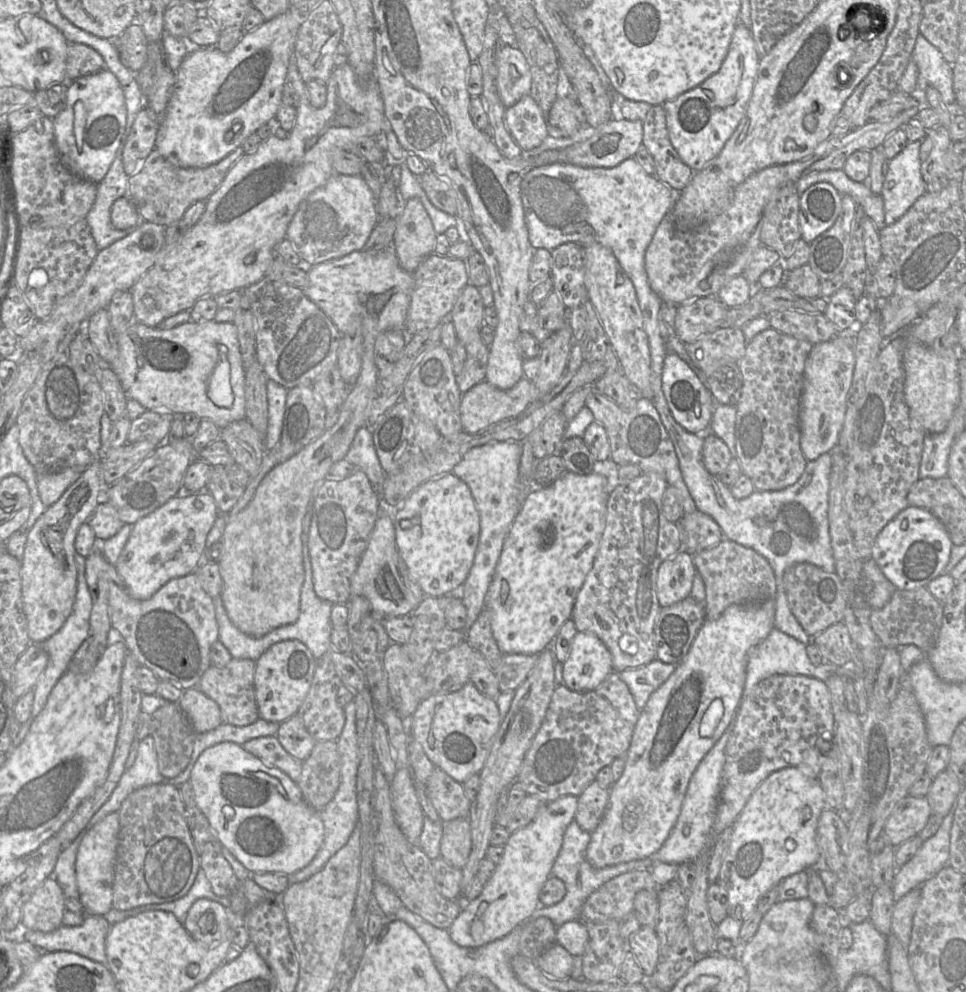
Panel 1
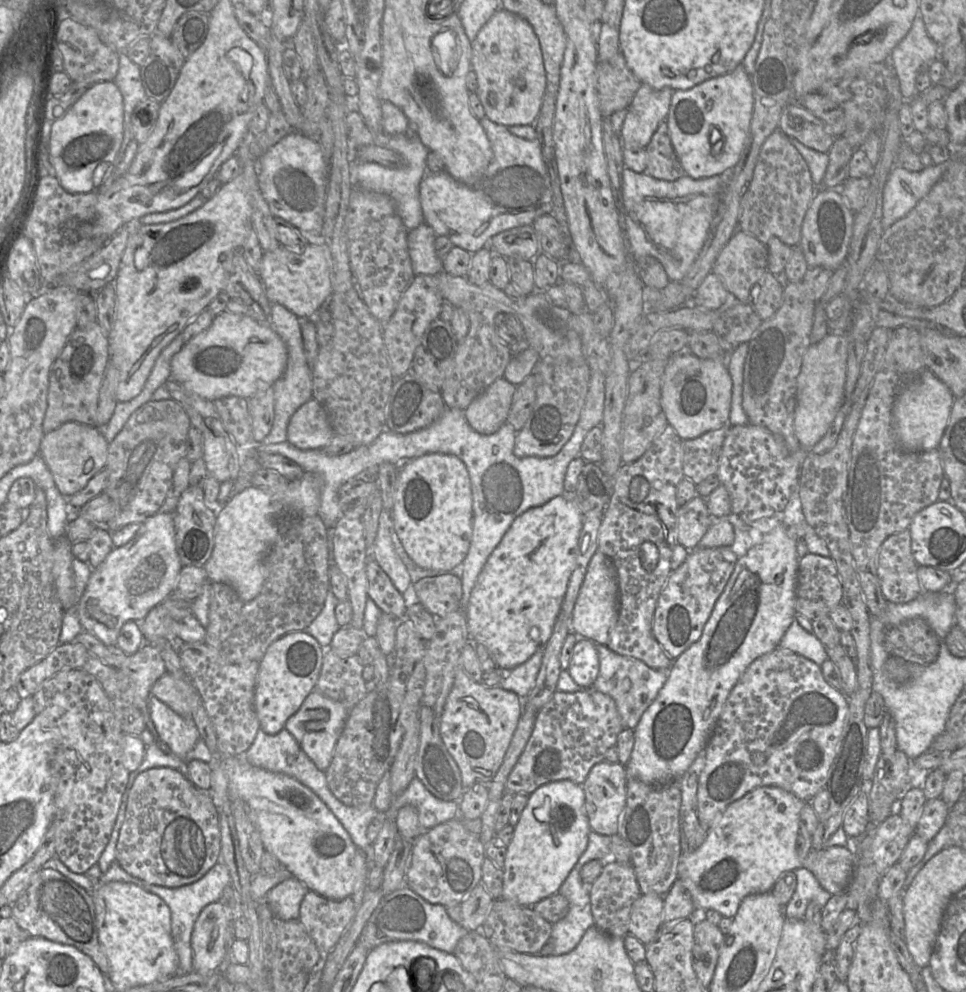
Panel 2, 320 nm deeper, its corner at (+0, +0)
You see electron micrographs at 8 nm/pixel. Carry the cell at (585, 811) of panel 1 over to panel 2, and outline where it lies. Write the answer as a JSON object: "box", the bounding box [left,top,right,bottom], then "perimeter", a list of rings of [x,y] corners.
{"box":[582,760,626,836],"perimeter":[[[603,760],[595,764],[582,785],[585,793],[585,812],[592,831],[612,836],[618,834],[619,821],[626,805],[626,768],[620,762]]]}

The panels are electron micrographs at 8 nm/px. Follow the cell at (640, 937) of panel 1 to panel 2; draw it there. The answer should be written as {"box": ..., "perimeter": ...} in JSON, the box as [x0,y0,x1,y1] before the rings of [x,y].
{"box":[629,894,664,945],"perimeter":[[[640,894],[632,905],[629,933],[644,945],[648,944],[663,924],[664,896]]]}

